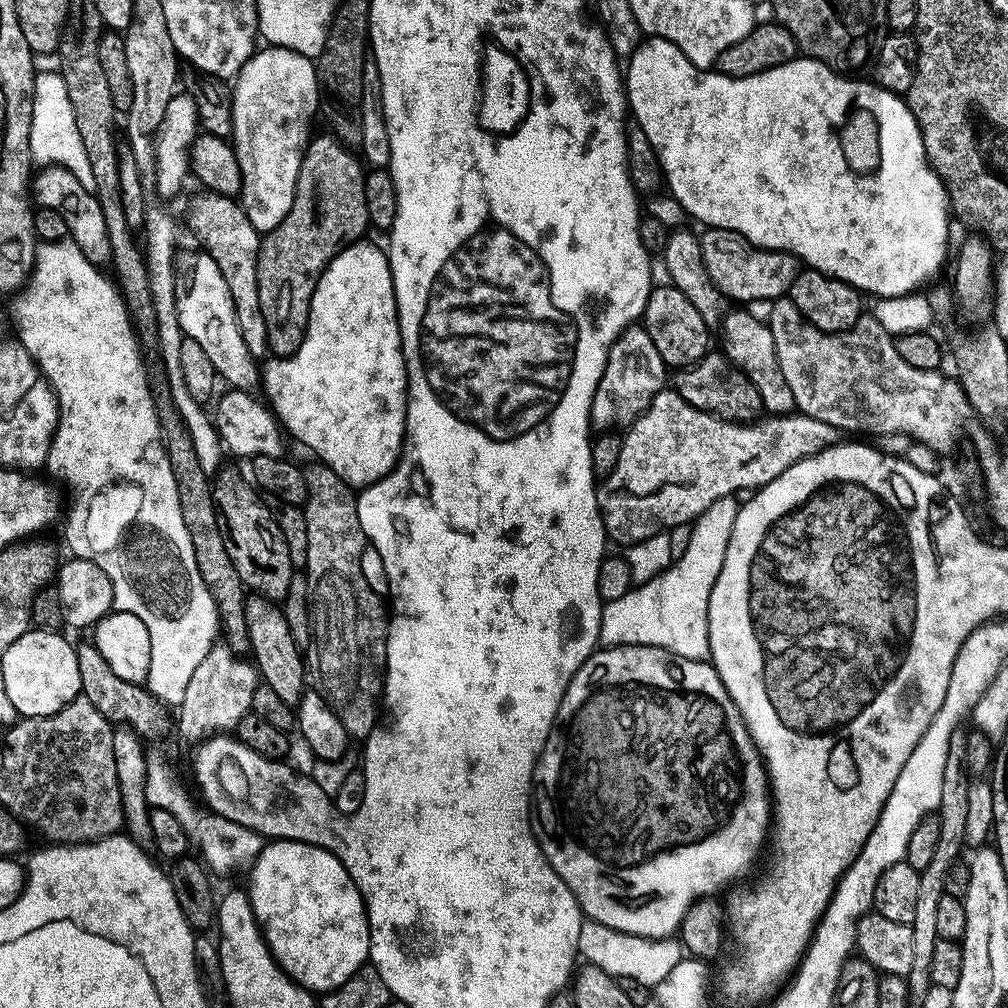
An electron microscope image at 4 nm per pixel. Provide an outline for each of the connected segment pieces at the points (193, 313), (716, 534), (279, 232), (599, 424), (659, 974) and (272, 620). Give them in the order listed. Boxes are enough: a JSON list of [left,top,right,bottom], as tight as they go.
[[173,251,262,393],[599,495,740,661],[256,182,338,358],[591,326,665,430],[580,922,682,986],[245,594,306,705]]

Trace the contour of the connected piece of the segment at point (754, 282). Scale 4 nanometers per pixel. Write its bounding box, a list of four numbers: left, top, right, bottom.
[698,230,802,301]

